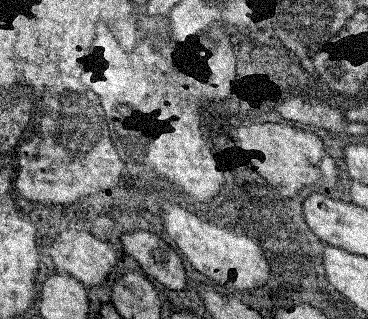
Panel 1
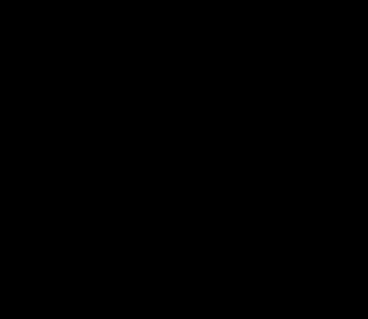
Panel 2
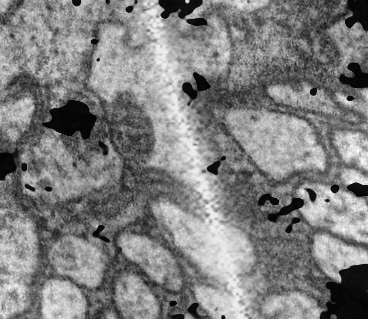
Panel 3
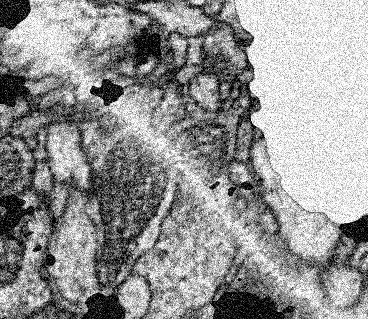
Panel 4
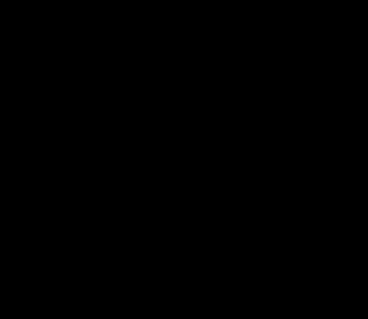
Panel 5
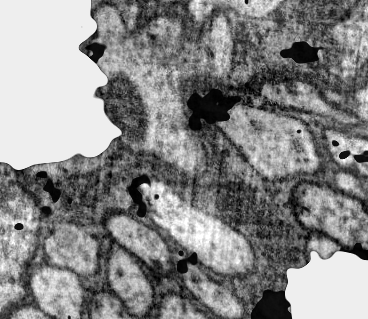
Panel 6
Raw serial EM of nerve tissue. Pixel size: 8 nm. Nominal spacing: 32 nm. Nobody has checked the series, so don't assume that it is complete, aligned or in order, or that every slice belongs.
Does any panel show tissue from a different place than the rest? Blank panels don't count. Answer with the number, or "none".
4

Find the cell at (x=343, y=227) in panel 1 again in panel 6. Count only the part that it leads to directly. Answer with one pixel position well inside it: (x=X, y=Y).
(x=320, y=208)

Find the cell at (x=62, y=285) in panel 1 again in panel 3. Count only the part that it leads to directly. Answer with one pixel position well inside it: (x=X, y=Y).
(x=62, y=304)

